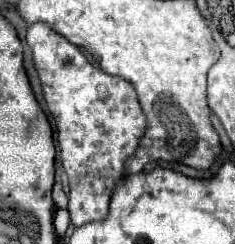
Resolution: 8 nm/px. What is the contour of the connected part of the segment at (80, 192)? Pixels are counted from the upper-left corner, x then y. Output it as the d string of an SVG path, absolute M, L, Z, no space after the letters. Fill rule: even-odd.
M35 22L27 28L27 44L33 50L33 62L41 78L47 108L57 122L63 168L69 176L67 208L71 212L71 224L77 228L87 222L103 220L109 212L109 200L113 196L115 182L123 176L123 164L135 152L139 140L145 134L145 116L141 112L137 92L123 78L107 76L101 68L89 64L83 52L75 44L65 40L65 36L49 28L45 22Z

